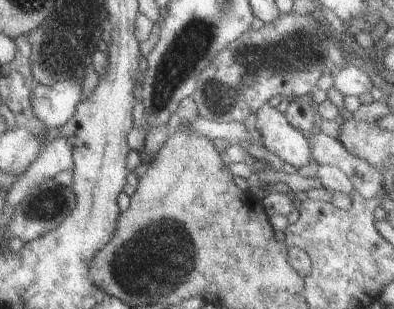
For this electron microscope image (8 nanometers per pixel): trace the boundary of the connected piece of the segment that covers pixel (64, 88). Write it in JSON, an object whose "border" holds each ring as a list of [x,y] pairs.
{"border":[[[62,79],[52,85],[36,85],[30,91],[30,109],[36,119],[47,127],[61,126],[72,115],[76,104],[81,100],[82,82],[80,79]]]}

